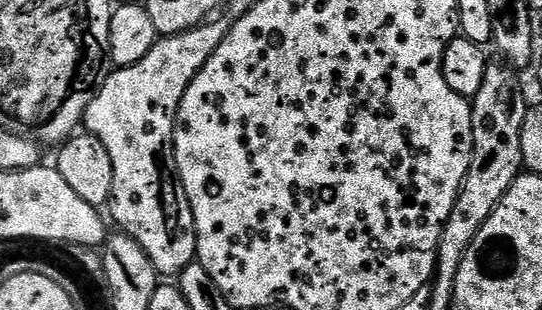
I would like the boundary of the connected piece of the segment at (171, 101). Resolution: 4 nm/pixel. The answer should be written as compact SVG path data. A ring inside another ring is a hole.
M209 20L185 33L173 37L160 37L154 47L138 63L121 69L113 68L106 83L96 93L90 107L84 113L82 122L87 132L94 134L108 151L114 163L114 187L110 210L119 228L132 237L150 255L157 274L168 279L179 278L187 265L196 261L196 224L186 191L180 182L176 166L176 116L190 83L206 67L210 55L228 34L229 22Z

